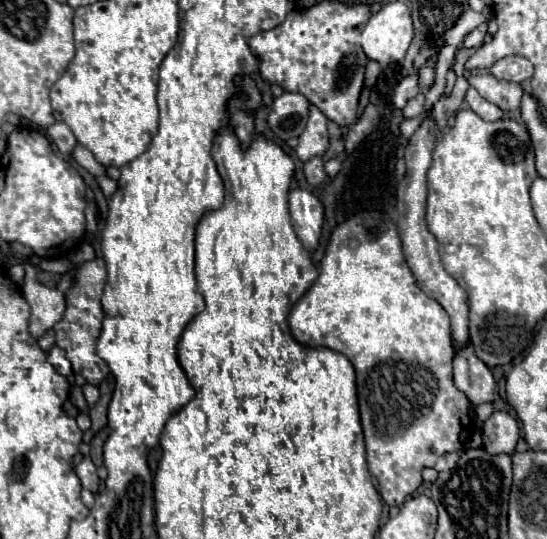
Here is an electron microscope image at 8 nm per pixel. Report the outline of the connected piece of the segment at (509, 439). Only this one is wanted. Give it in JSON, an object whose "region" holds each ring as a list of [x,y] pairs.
{"region":[[[493,412],[483,428],[483,444],[489,454],[513,454],[519,440],[519,424],[509,412]]]}

